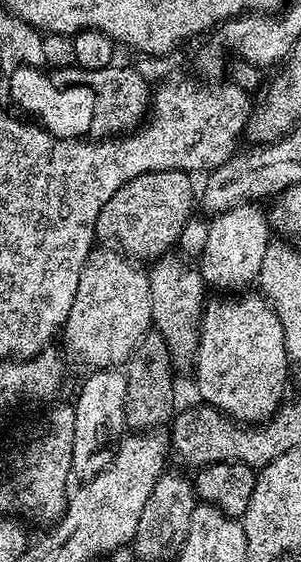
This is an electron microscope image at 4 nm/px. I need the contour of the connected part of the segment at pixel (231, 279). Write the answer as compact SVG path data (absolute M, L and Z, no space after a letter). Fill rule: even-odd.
M257 203L241 204L227 212L217 213L208 223L208 242L200 257L202 283L214 290L234 294L257 281L264 254L272 243L272 229L267 213Z

